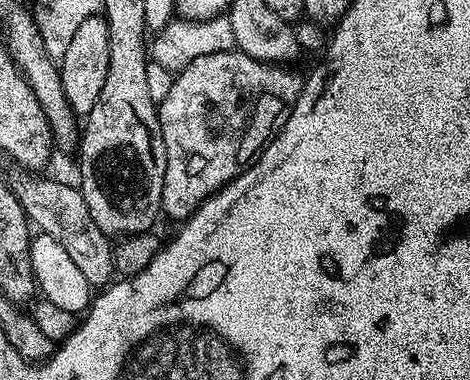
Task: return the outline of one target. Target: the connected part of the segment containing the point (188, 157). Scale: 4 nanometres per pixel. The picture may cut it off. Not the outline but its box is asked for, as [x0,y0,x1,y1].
[157,51,303,223]

